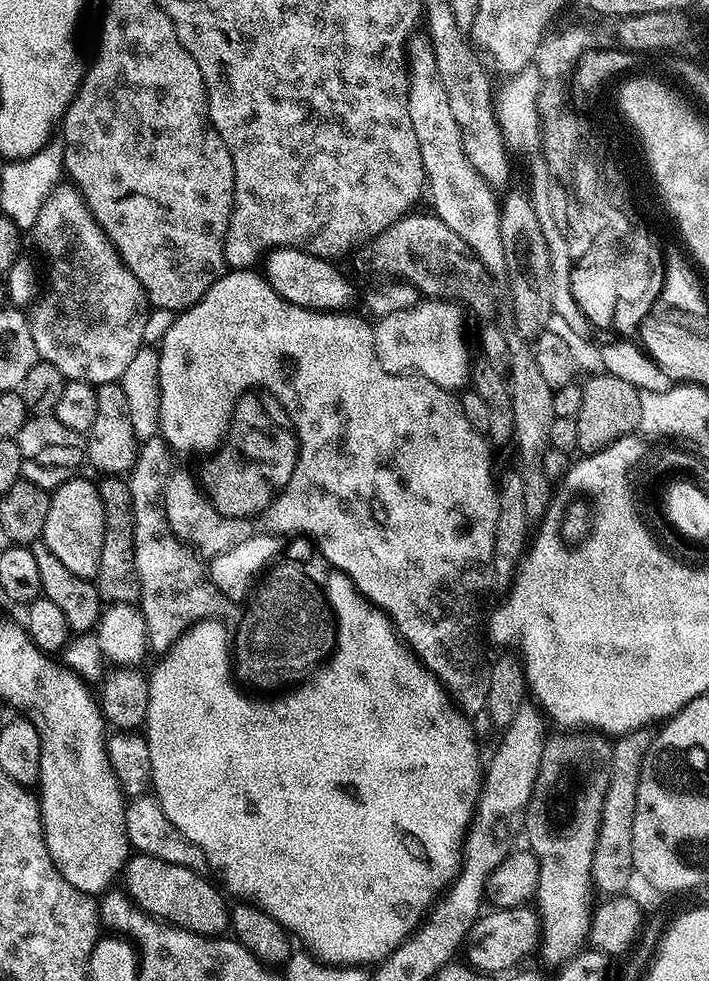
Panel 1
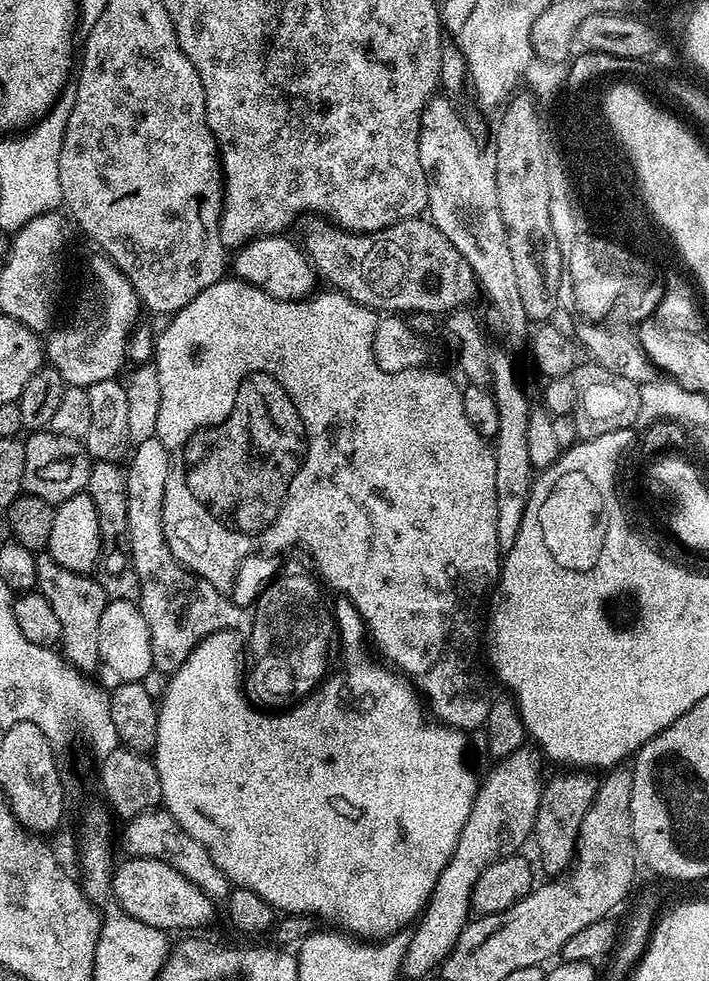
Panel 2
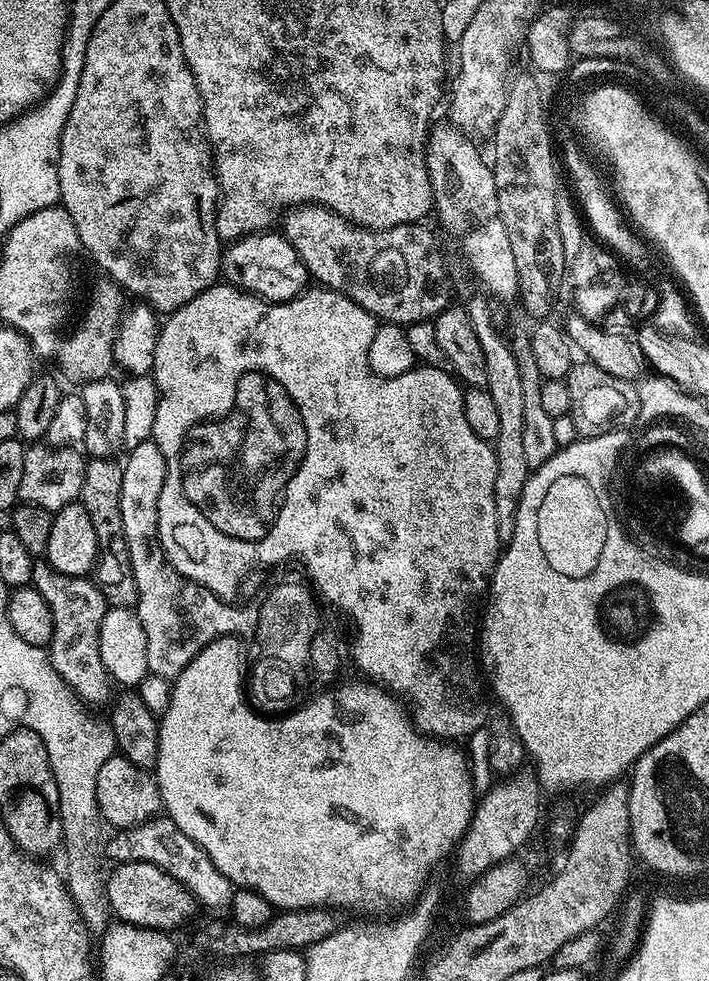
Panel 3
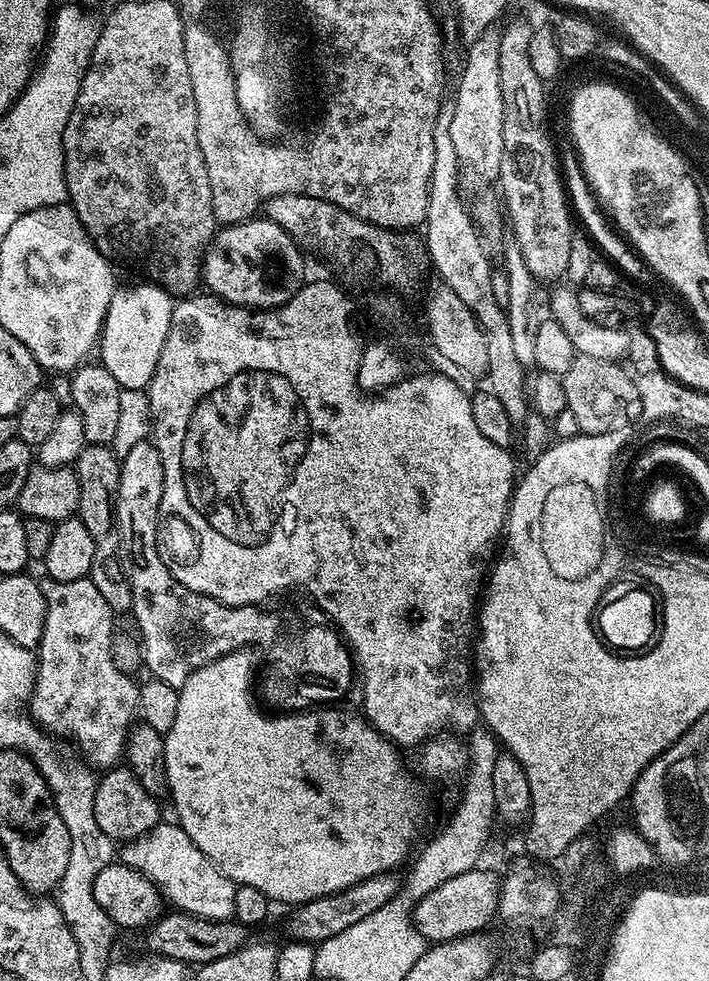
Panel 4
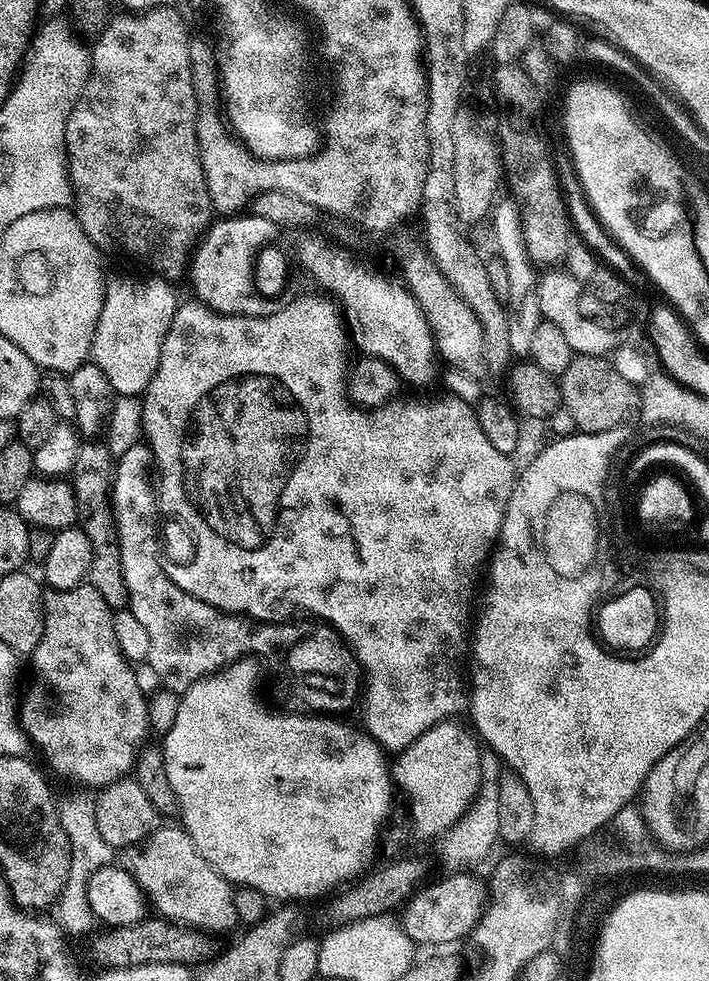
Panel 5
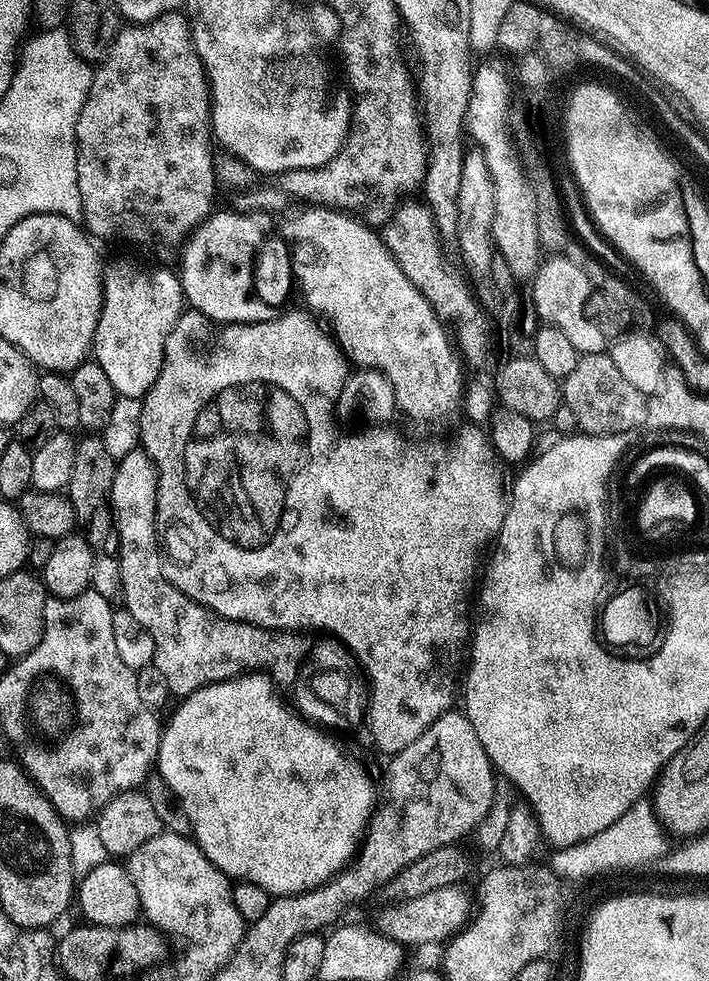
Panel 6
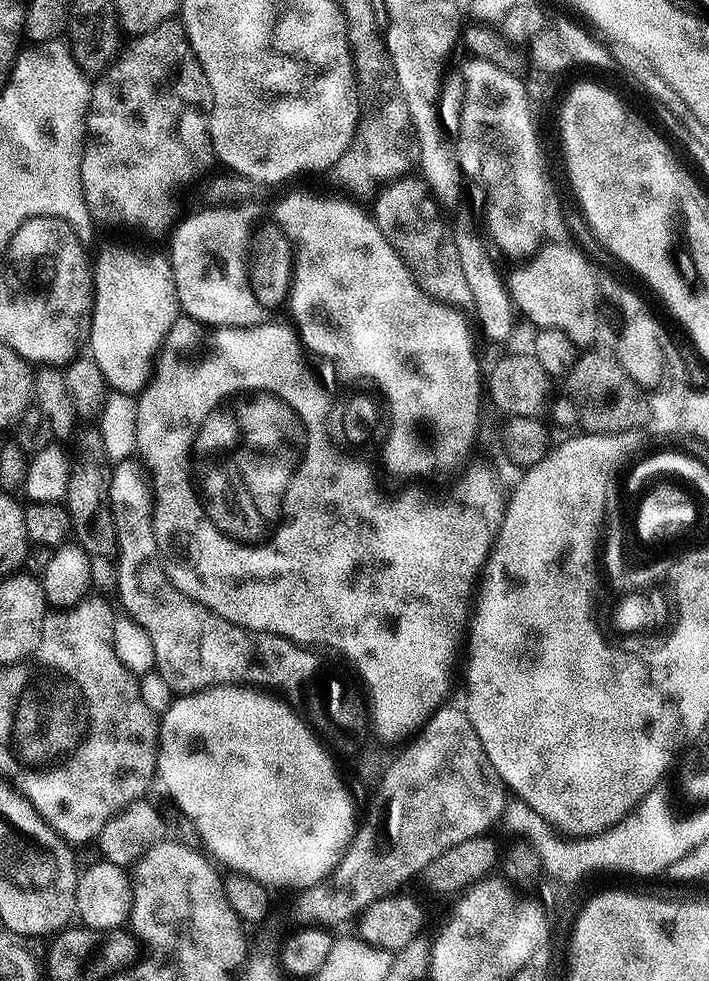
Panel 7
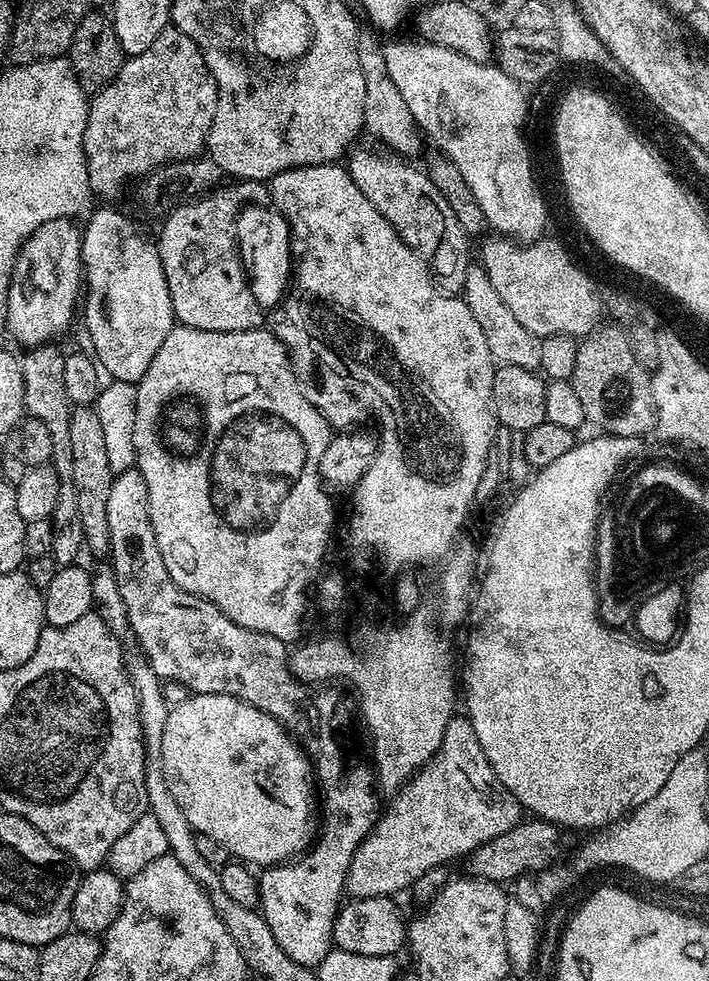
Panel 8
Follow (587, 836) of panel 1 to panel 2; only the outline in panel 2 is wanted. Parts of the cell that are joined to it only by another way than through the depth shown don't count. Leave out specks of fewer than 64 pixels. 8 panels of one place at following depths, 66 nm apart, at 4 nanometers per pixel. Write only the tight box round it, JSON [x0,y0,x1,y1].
[532,770,598,874]

